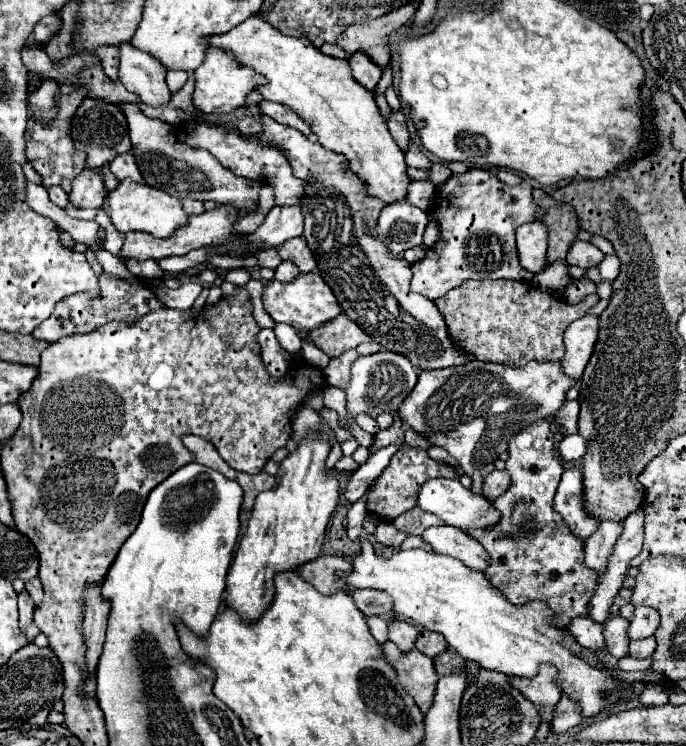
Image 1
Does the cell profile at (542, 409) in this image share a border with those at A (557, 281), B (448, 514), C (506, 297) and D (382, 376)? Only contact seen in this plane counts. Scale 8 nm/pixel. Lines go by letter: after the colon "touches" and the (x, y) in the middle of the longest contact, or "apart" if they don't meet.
A: apart
B: touches (475, 493)
C: touches (540, 362)
D: touches (410, 391)

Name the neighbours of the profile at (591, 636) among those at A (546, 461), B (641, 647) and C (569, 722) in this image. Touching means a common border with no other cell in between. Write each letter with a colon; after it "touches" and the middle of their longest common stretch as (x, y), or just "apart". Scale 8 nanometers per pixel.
A: touches (574, 617)
B: apart
C: apart

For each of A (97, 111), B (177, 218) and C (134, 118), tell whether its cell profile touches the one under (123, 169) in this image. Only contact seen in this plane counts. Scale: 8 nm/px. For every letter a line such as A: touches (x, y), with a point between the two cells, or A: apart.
A: touches (118, 155)
B: touches (132, 180)
C: touches (137, 166)

